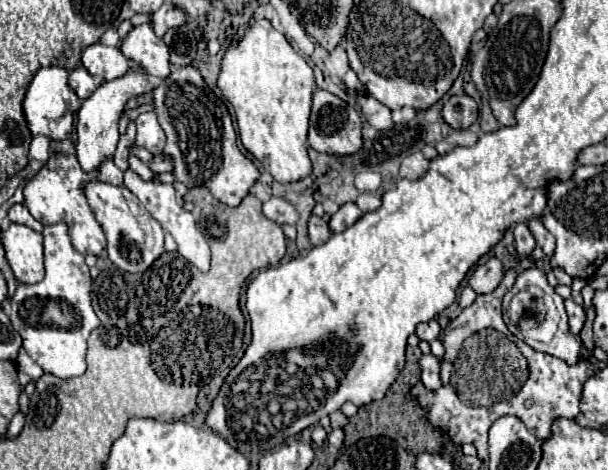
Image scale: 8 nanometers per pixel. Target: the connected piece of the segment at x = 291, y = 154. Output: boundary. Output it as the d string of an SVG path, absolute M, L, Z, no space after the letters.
M257 20L247 28L239 44L229 46L221 62L219 90L235 108L241 144L277 182L289 184L311 174L307 128L316 90L315 76L309 64L269 20Z

